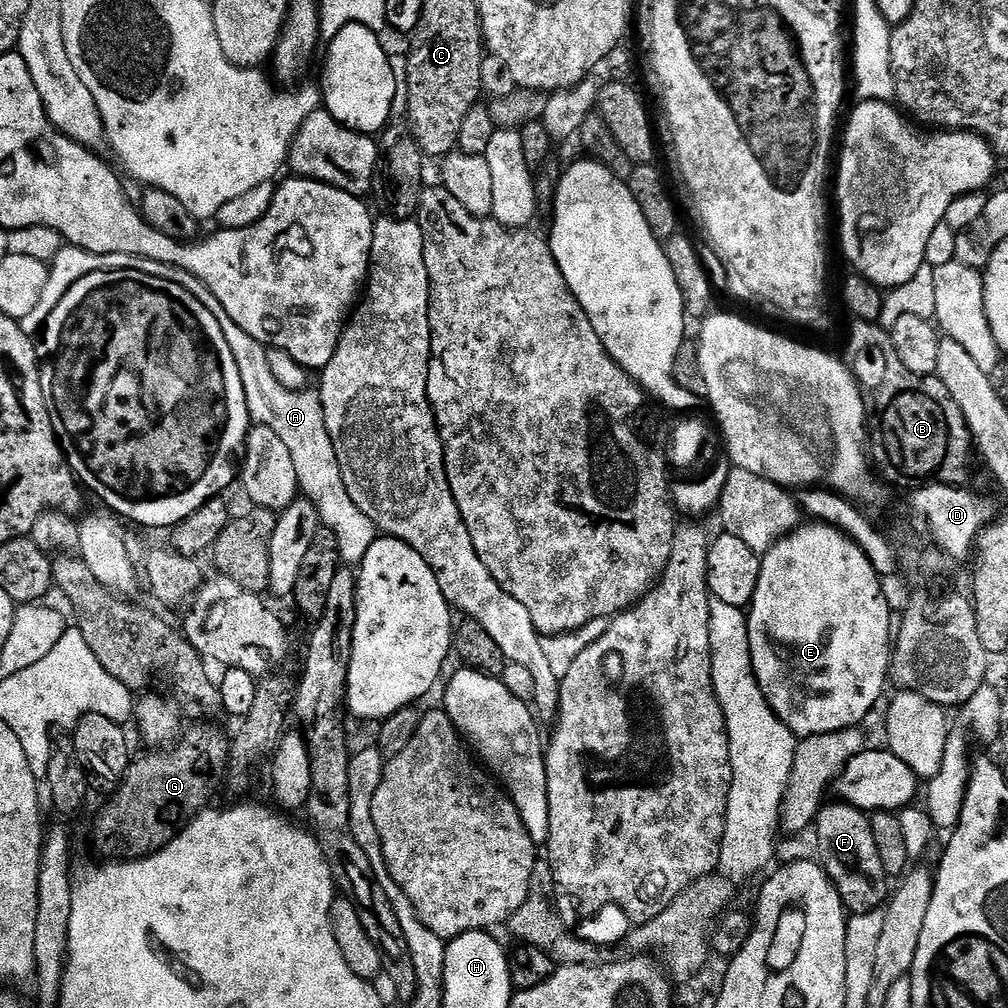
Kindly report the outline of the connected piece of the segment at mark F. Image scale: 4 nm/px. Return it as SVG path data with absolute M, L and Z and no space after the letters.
M843 802L825 803L816 815L815 832L816 848L820 851L818 863L827 874L828 881L838 890L845 909L849 913L872 912L876 907L879 909L889 892L884 885L884 867L882 858L878 858L878 846L874 843L869 813Z

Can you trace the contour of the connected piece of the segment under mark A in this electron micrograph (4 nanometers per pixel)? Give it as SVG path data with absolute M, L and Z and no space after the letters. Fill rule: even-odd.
M114 254L110 258L110 268L113 272L150 274L150 278L162 278L162 282L174 282L174 286L182 286L191 296L198 298L198 302L202 302L202 306L206 306L210 314L214 314L214 322L222 326L226 346L230 346L230 354L234 354L234 362L238 362L238 374L242 376L242 390L246 392L249 417L256 424L270 426L270 430L274 430L274 434L278 434L278 438L286 442L286 447L290 449L290 458L294 458L294 470L298 474L300 492L314 502L320 515L321 525L329 528L334 538L338 538L341 565L359 566L366 558L366 550L374 546L378 538L378 529L373 520L366 518L366 514L358 510L354 498L350 498L346 490L346 482L338 466L336 451L330 442L330 434L326 430L319 391L300 392L301 390L287 388L282 382L278 382L278 378L272 372L273 361L268 360L269 353L264 345L250 338L246 330L237 326L226 314L226 310L222 310L214 294L210 294L210 290L206 290L206 286L202 286L198 278L189 276L183 268L165 264L160 258L151 260L143 254L135 256Z

